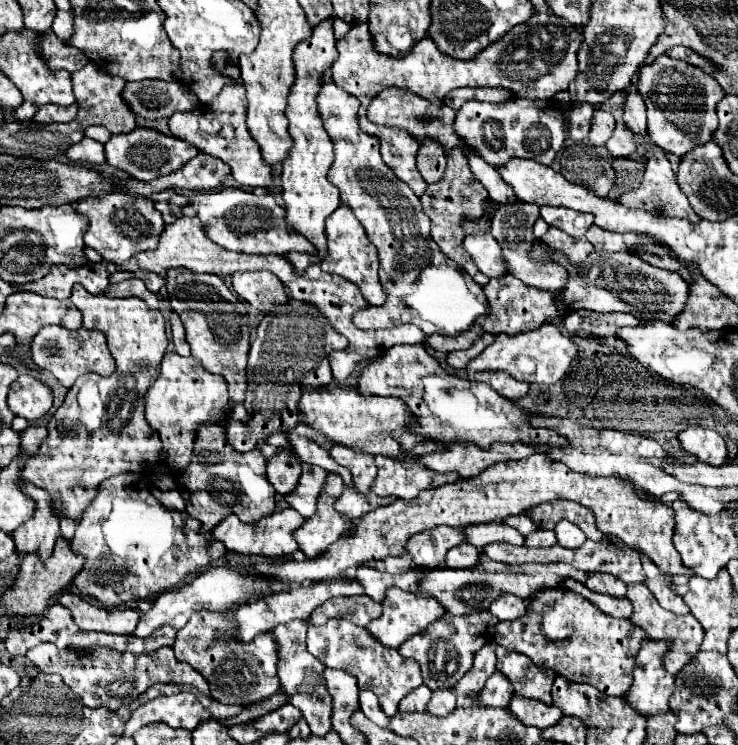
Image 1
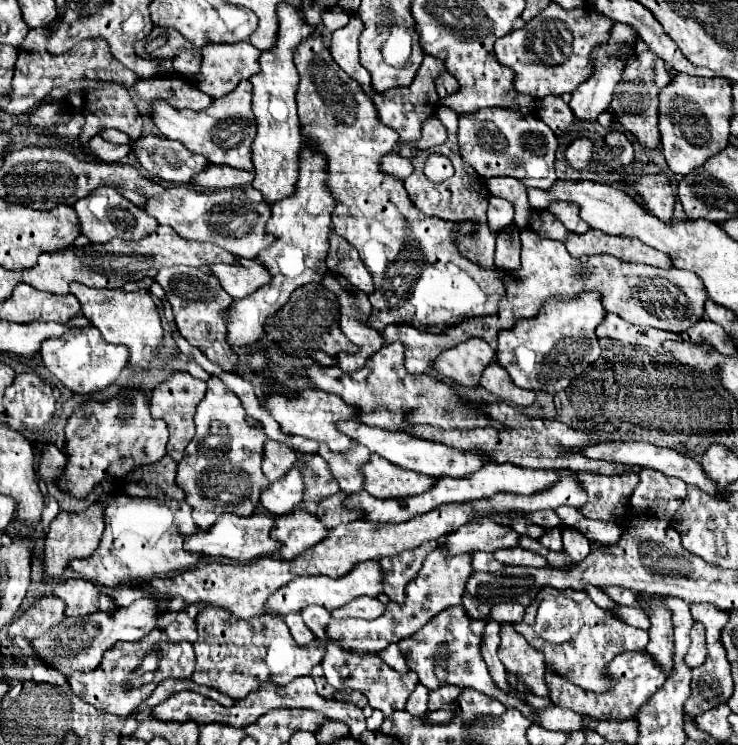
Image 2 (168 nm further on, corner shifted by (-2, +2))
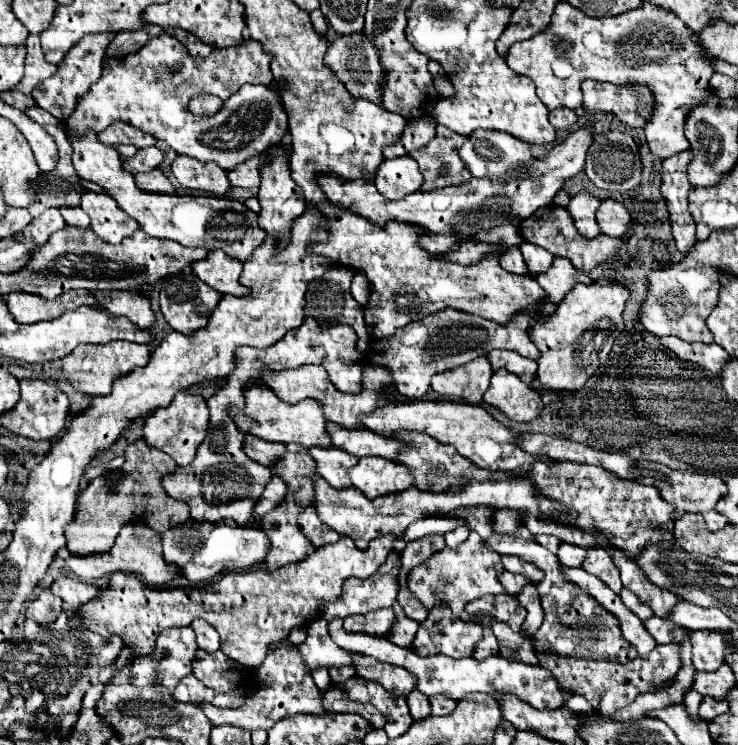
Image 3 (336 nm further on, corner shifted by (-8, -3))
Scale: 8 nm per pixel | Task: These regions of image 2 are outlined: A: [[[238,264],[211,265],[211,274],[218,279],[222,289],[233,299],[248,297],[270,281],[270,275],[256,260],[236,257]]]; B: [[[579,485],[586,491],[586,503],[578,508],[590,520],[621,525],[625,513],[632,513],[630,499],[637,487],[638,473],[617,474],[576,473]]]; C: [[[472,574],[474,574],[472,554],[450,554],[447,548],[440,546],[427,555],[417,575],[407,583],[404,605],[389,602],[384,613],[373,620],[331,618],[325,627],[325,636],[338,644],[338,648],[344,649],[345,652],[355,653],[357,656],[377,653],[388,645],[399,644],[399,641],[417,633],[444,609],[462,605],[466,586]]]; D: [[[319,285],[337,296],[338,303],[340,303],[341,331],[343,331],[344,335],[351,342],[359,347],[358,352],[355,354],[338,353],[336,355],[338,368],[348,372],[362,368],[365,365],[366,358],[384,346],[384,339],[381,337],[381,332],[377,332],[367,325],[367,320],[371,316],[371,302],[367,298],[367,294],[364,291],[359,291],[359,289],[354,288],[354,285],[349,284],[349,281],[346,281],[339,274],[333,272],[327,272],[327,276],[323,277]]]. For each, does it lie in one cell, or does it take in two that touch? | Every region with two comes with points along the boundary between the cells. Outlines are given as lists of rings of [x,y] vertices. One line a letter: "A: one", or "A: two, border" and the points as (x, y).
A: one
B: one
C: one
D: one

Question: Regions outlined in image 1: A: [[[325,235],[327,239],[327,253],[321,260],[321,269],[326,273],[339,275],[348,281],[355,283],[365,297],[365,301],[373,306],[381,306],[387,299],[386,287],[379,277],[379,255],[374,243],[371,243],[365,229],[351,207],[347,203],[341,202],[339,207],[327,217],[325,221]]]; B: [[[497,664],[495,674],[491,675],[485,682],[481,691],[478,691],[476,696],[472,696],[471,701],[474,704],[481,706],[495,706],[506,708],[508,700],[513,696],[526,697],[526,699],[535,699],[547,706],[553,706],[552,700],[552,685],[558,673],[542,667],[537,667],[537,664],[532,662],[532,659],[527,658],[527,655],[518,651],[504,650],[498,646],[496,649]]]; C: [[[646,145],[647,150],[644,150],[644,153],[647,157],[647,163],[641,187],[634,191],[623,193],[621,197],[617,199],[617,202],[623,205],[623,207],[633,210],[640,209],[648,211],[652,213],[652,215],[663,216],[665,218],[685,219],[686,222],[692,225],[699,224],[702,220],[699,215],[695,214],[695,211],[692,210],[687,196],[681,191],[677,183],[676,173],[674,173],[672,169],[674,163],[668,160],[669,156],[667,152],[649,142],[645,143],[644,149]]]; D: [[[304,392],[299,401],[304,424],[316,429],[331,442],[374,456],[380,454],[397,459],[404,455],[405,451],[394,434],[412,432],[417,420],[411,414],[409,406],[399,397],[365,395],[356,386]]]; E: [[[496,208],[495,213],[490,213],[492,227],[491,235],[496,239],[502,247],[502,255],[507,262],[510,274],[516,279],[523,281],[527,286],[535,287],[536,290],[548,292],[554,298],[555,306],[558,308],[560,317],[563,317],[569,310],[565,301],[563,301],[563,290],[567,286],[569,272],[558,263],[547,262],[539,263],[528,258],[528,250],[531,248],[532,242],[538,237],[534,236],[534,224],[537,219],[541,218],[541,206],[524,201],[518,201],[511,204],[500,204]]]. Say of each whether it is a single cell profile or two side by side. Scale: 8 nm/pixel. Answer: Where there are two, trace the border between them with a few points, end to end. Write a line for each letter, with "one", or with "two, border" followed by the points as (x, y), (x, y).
A: one
B: two, border (495, 670), (511, 686), (514, 695)
C: one
D: one
E: one

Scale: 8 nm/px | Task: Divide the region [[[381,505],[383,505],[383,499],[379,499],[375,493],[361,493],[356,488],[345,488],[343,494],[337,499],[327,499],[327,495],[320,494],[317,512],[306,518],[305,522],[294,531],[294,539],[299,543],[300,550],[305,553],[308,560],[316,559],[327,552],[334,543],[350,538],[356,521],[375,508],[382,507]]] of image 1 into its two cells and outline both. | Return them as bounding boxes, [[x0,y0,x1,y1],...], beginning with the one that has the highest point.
[[334,488,383,522],[293,494,355,560]]

